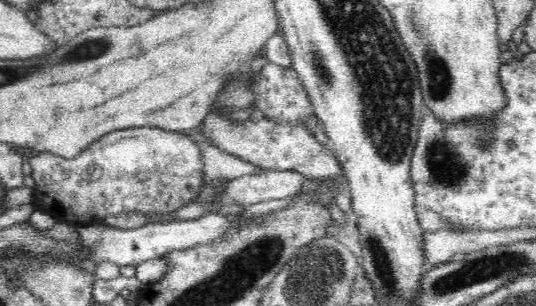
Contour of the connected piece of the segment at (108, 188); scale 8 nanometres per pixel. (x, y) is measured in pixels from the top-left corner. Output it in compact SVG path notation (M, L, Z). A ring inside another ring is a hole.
M152 127L119 129L99 137L75 159L64 159L53 154L38 154L31 159L31 178L35 180L36 209L51 214L56 221L75 225L80 229L103 223L107 217L121 213L151 216L175 213L179 207L194 203L204 185L203 156L199 144L185 132L172 132Z

